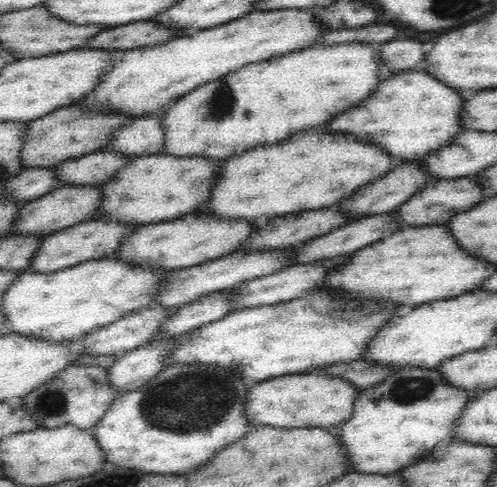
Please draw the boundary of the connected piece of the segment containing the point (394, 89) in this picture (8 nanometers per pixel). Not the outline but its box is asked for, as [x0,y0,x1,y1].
[316,69,465,162]

